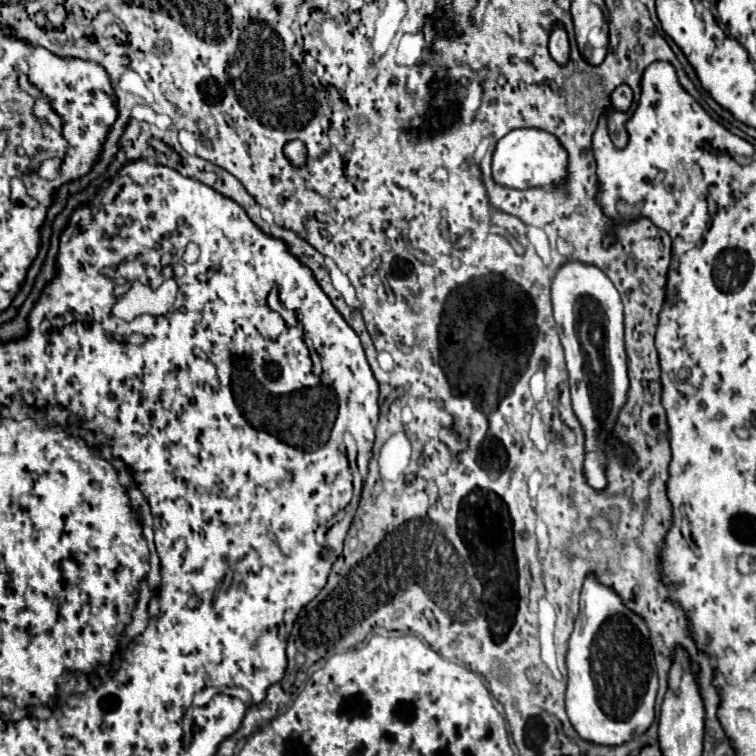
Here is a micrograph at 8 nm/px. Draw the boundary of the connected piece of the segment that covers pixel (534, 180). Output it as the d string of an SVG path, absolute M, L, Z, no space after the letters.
M518 128L496 142L492 156L492 178L506 188L534 188L560 184L566 178L566 150L556 136L538 128Z

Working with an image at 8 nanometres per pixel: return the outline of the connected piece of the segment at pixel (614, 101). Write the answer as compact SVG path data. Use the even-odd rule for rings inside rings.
M618 86L610 96L610 110L626 112L632 106L632 90L630 86Z

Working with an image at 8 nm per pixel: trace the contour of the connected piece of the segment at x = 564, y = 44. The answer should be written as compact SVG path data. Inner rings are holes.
M556 26L552 36L550 36L550 56L560 64L564 66L568 62L568 36L566 36L566 30L562 26Z

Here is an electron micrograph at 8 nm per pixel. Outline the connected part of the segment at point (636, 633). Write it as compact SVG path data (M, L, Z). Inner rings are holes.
M592 574L584 582L580 598L580 614L566 656L566 712L582 740L620 746L644 734L654 722L658 676L650 632L644 620L630 612L614 590L598 584Z

